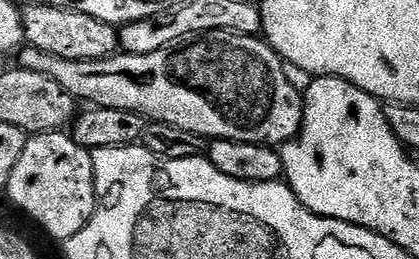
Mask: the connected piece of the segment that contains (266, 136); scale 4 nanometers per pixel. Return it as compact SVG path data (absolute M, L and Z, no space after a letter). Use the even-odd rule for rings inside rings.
M213 30L186 42L176 42L169 48L153 50L153 54L123 52L96 60L66 60L30 46L24 47L21 55L22 67L61 82L61 86L65 86L76 101L97 108L133 110L147 117L148 121L169 122L169 126L181 126L181 130L189 130L198 136L283 146L299 135L303 124L302 95L289 82L289 78L285 78L283 57L259 36Z

